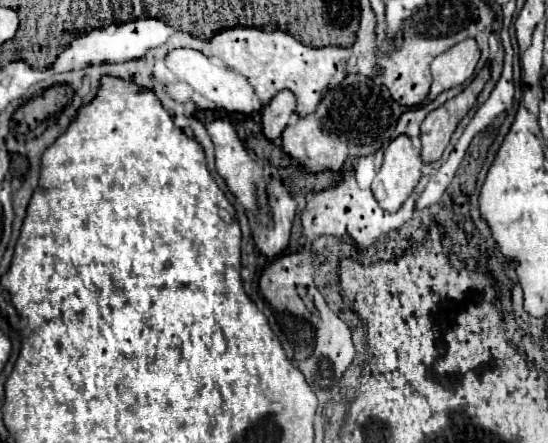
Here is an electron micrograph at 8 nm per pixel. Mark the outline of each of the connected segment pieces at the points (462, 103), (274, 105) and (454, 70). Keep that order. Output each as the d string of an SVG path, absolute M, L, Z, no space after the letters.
M490 63L482 67L482 71L474 77L474 81L460 95L456 95L454 99L446 101L442 107L428 113L420 129L424 163L432 163L442 157L446 145L450 143L452 133L456 131L458 123L468 115L468 111L474 107L476 97L480 95L488 79L490 79Z
M280 91L262 111L262 131L270 141L276 141L284 127L288 125L290 115L296 111L296 97L292 91Z
M464 39L454 47L450 47L448 51L440 53L430 65L434 81L428 101L438 97L442 91L448 91L452 87L470 81L478 59L480 59L480 49L474 39Z

